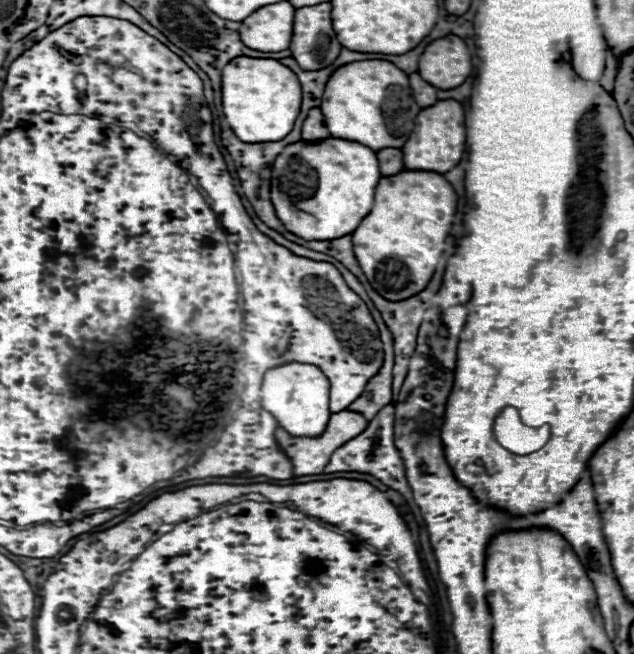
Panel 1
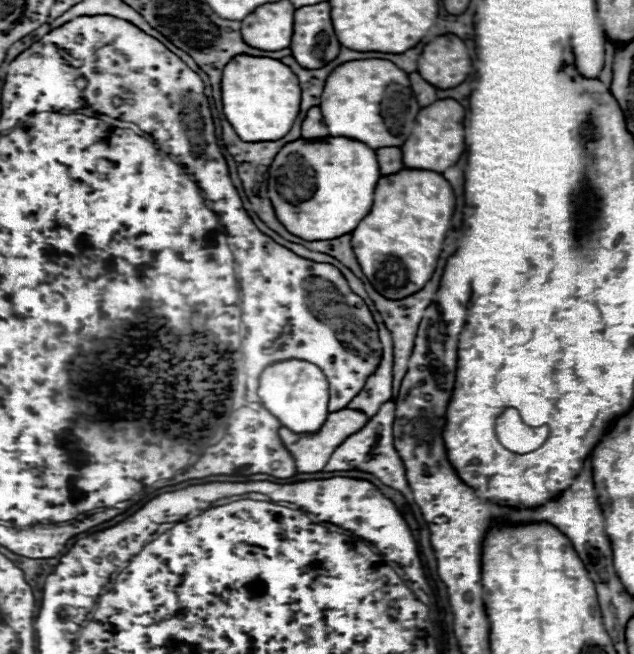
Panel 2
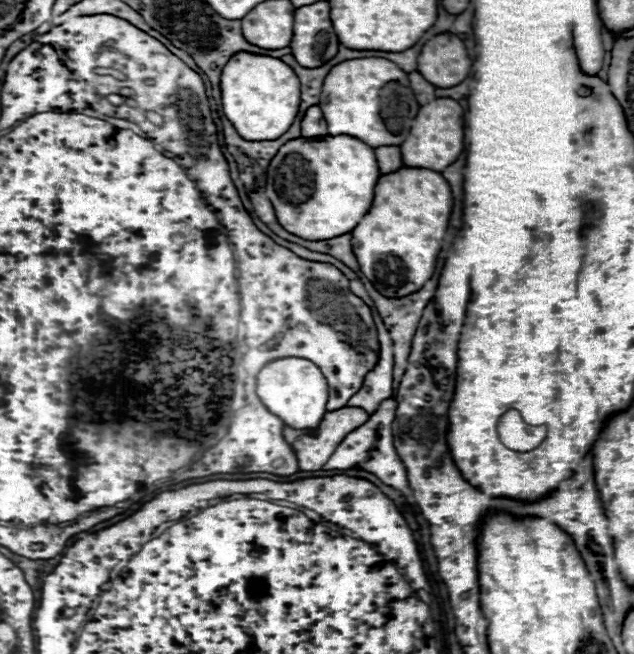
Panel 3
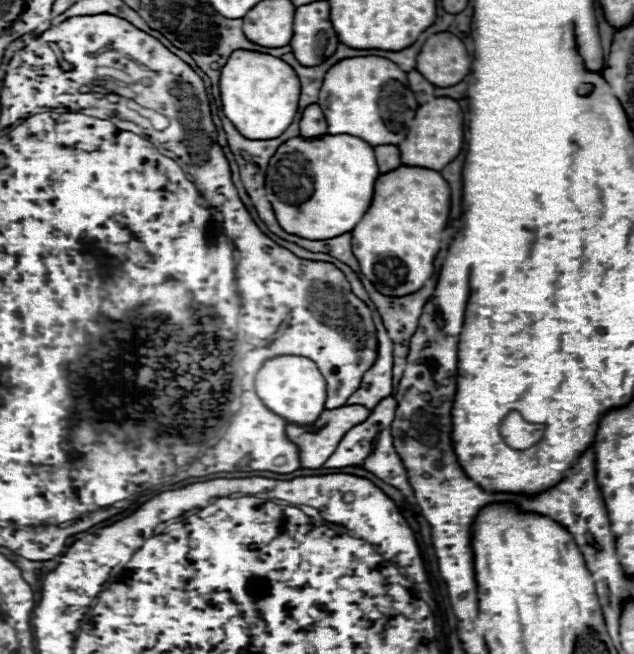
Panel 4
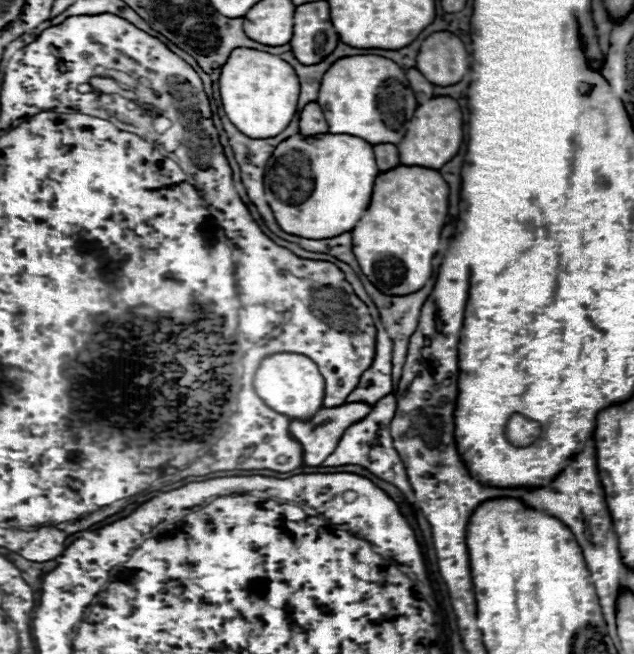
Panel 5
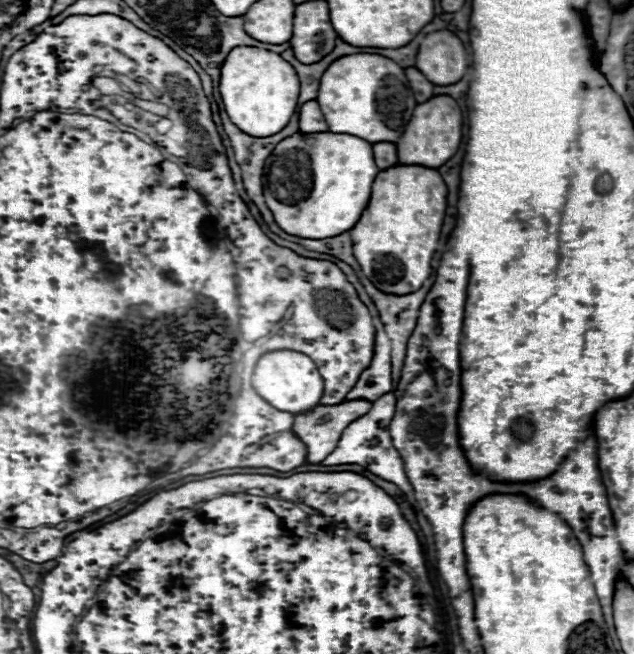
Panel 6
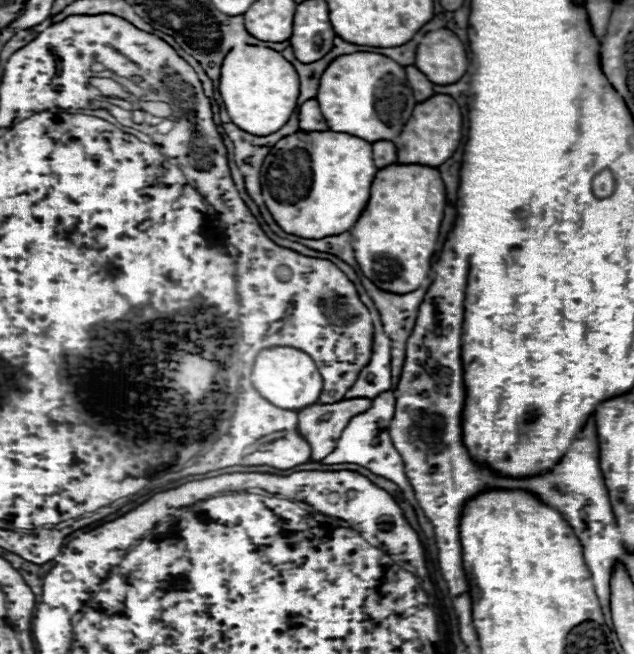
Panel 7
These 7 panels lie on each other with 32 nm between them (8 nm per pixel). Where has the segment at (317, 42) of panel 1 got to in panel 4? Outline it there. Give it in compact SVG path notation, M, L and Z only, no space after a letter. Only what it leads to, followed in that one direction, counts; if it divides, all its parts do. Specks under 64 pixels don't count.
M328 2L298 6L294 14L292 54L302 66L318 66L338 48L338 38L330 22Z

